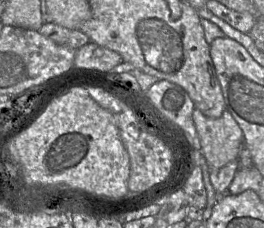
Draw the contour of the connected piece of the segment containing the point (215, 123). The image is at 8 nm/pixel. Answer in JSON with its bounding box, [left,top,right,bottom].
[193,108,244,168]

